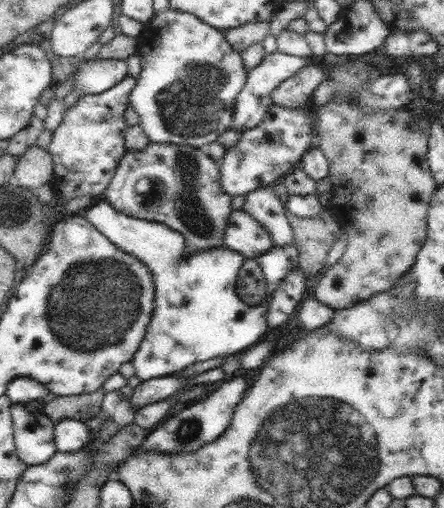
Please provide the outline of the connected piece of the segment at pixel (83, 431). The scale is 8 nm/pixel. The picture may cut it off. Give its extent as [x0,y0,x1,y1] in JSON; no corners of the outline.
[53,419,96,452]

